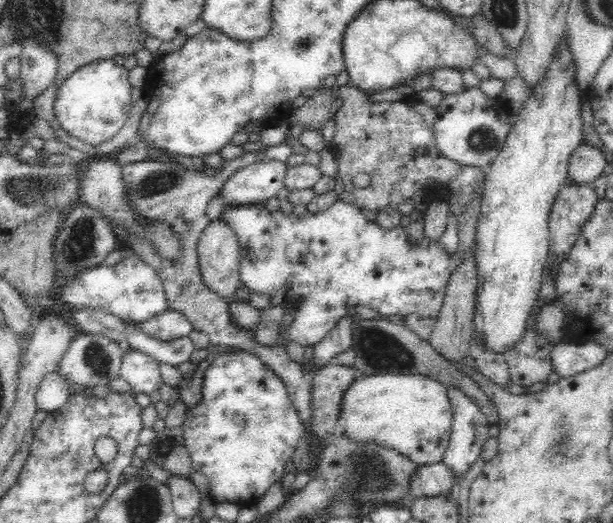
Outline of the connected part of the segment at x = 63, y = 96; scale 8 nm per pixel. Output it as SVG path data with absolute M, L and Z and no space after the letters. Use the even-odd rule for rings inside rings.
M110 58L87 63L72 73L58 88L53 103L54 114L62 129L92 146L114 137L125 125L132 105L128 72Z

